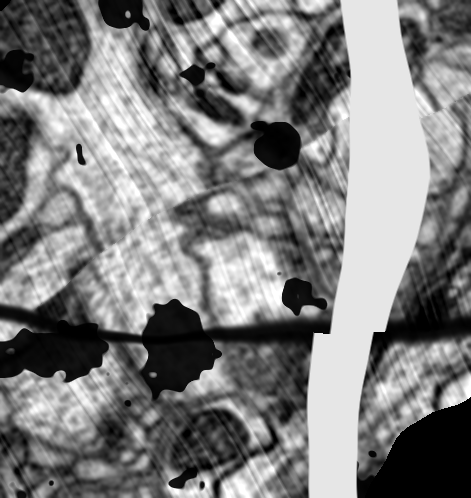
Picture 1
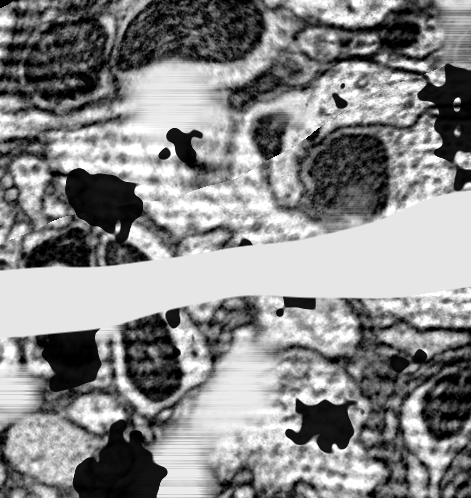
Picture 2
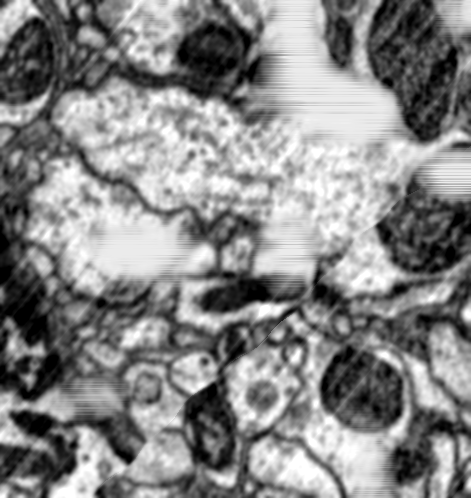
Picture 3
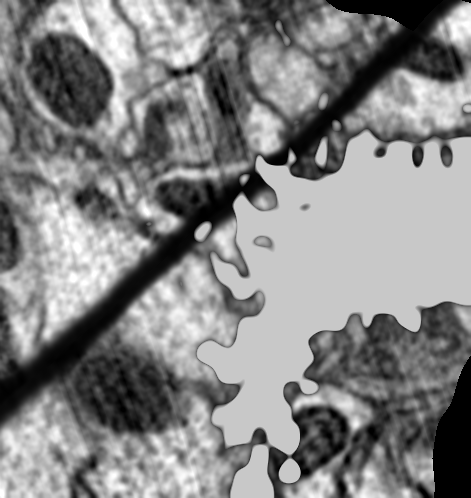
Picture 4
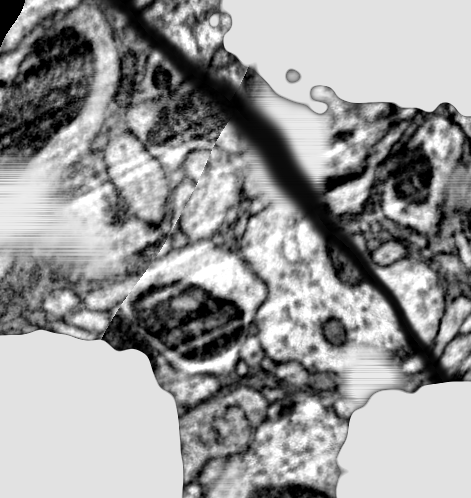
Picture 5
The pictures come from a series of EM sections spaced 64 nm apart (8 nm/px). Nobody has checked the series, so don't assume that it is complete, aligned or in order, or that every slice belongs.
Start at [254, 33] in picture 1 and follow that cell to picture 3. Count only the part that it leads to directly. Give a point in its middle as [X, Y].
[258, 386]

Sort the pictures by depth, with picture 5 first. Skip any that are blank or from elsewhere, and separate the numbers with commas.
5, 2, 4, 3, 1

